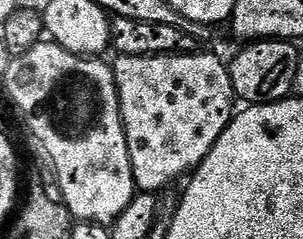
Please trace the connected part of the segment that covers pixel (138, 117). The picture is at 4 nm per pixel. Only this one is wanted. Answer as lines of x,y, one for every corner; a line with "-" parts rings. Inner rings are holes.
203,50
178,52
175,56
115,57
112,73
116,79
120,113
126,130
130,166
139,191
163,193
163,188
170,187
175,180
183,181
195,172
206,154
210,154
214,142
218,142
234,115
234,93
228,69
225,61
223,64
218,57

